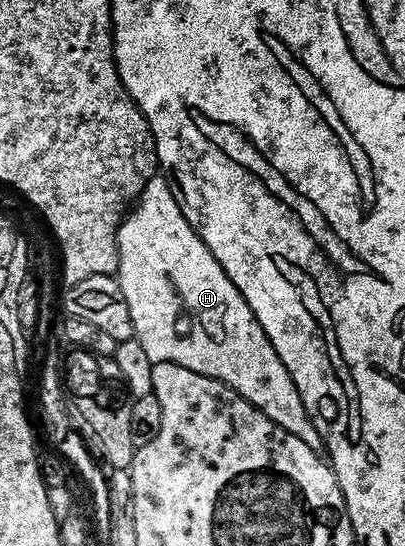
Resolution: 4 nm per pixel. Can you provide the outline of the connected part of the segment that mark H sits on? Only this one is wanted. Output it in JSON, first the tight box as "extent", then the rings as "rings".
{"extent":[117,175,323,449],"rings":[[[162,175],[152,176],[133,210],[128,211],[119,225],[117,279],[121,294],[125,294],[125,302],[129,306],[129,318],[133,318],[134,339],[141,342],[141,347],[145,349],[145,354],[149,354],[151,361],[177,362],[177,366],[185,366],[185,370],[197,370],[197,374],[205,374],[220,380],[222,384],[228,384],[237,390],[237,394],[241,394],[241,398],[257,406],[257,410],[264,412],[286,432],[297,434],[305,446],[322,449],[323,440],[301,402],[301,394],[297,394],[293,378],[289,378],[289,370],[285,370],[277,350],[273,350],[265,330],[261,330],[253,310],[249,310],[237,286],[233,286],[217,258],[213,258],[209,246],[205,246],[203,239],[185,218],[178,195],[173,191],[168,177]]]}

